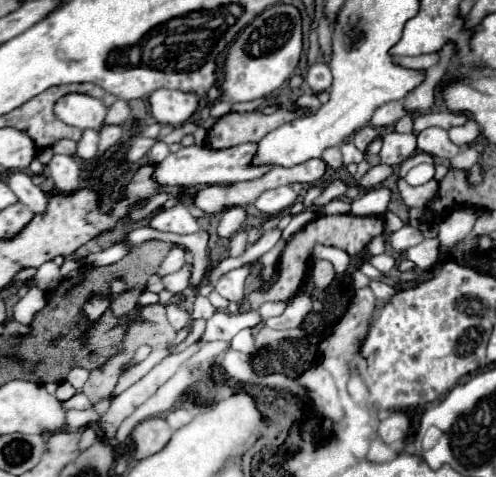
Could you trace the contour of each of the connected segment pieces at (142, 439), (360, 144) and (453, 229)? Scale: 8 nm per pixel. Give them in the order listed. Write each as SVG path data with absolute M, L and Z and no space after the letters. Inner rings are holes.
M149 418L141 424L137 424L131 432L133 440L133 456L137 460L147 458L155 452L159 452L173 436L173 430L163 418Z
M371 124L363 126L361 130L357 130L357 132L351 136L351 140L355 142L355 146L357 146L361 152L365 152L365 150L367 150L367 146L369 146L375 138L379 138L379 130L377 130L377 128L373 128Z
M455 208L441 224L439 224L439 242L445 248L455 248L459 242L463 242L477 220L479 212L475 208Z

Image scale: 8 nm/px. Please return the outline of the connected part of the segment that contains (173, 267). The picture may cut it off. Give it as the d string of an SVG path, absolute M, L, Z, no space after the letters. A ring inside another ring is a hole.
M173 246L173 250L169 252L169 256L163 260L163 268L165 266L169 266L169 274L173 274L173 272L177 272L177 270L181 270L183 268L183 264L185 264L185 252L183 252L183 248L179 248L179 246Z

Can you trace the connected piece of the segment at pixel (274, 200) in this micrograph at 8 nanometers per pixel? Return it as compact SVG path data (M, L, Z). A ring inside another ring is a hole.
M279 186L279 188L263 192L255 200L255 206L263 214L275 216L275 214L279 214L283 210L289 210L295 204L295 200L297 200L297 194L295 194L295 190L291 186Z

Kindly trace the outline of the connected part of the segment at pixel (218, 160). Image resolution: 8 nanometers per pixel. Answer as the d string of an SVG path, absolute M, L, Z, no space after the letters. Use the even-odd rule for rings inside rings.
M239 144L231 146L227 150L215 150L211 146L187 146L181 148L179 152L169 154L163 162L155 164L155 170L151 178L163 186L163 188L173 188L173 186L209 186L209 184L235 184L243 180L255 180L263 176L271 166L251 166L251 158L257 152L257 144Z

